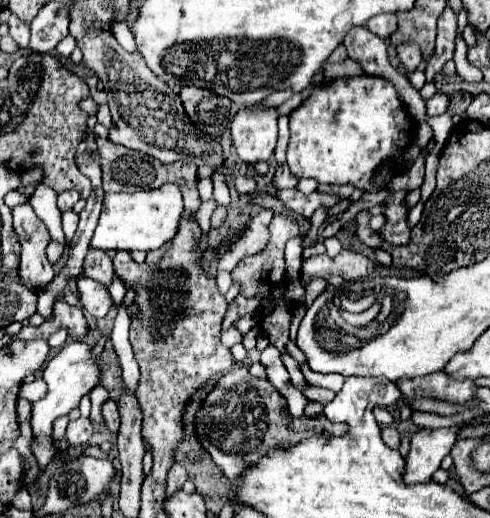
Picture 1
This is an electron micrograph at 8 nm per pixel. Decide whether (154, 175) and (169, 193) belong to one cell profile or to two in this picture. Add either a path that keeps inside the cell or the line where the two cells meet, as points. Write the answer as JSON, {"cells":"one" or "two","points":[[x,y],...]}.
{"cells":"two","points":[[105,193],[132,193],[139,189],[156,189],[167,183],[176,183],[180,185],[181,193],[183,194],[183,219]]}

